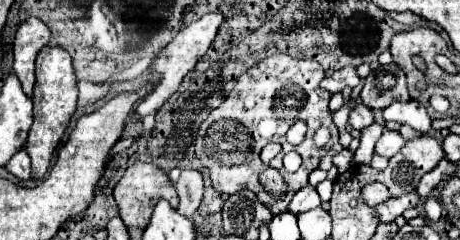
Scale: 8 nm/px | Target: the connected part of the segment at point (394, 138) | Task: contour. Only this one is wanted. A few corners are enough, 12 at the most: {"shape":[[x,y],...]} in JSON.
{"shape":[[383,129],[375,153],[393,157],[407,141],[399,131]]}

